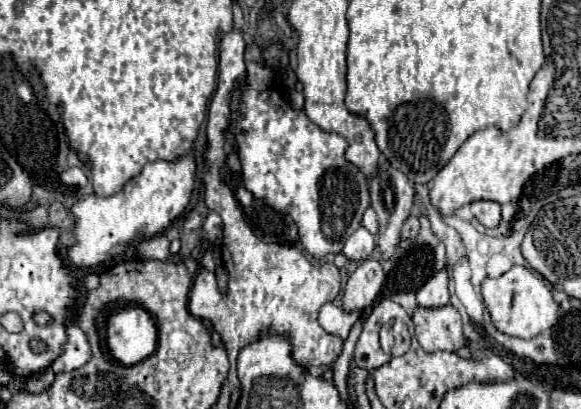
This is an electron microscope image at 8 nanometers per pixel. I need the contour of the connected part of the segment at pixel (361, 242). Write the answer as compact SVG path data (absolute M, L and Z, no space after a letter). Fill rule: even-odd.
M359 228L359 230L355 230L355 232L349 236L349 240L345 242L343 254L345 254L349 260L361 262L361 260L365 260L365 258L371 256L373 248L375 248L375 236L373 236L371 232L367 232L365 228Z

